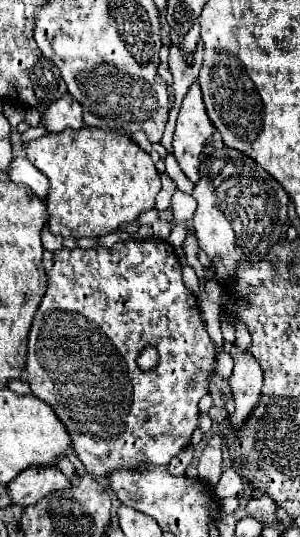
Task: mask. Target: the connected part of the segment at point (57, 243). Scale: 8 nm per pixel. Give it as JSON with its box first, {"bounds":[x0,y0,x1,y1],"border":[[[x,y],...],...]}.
{"bounds":[41,228,63,252],"border":[[[47,228],[43,230],[43,236],[41,238],[43,238],[43,248],[49,250],[49,252],[57,252],[59,248],[63,248],[63,238],[51,234]]]}

